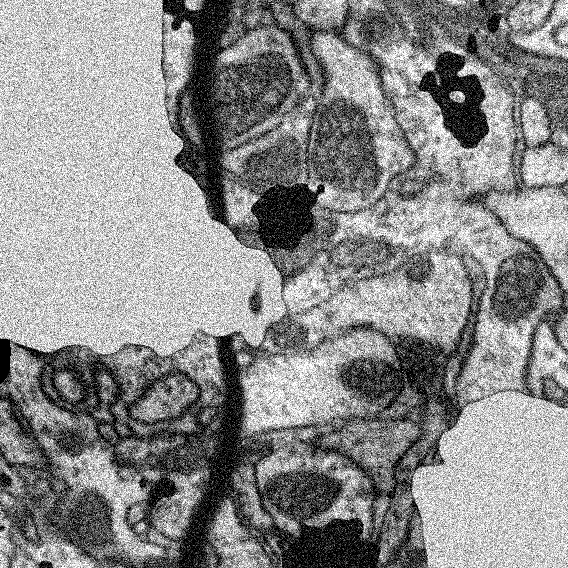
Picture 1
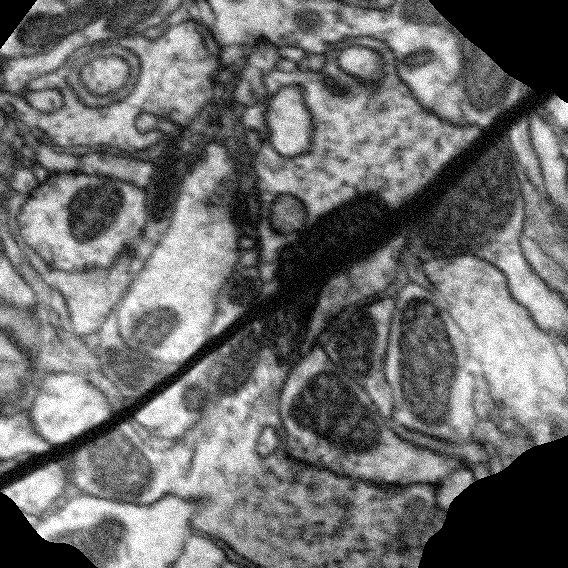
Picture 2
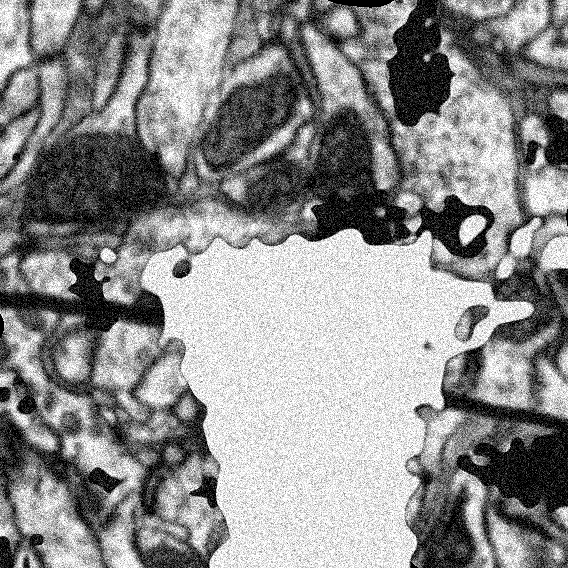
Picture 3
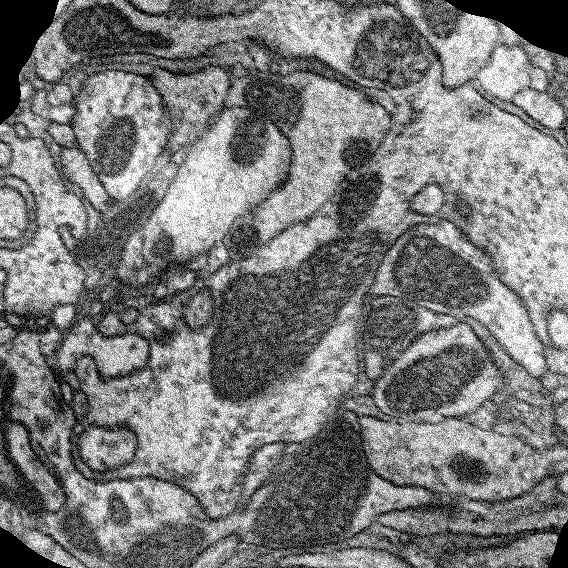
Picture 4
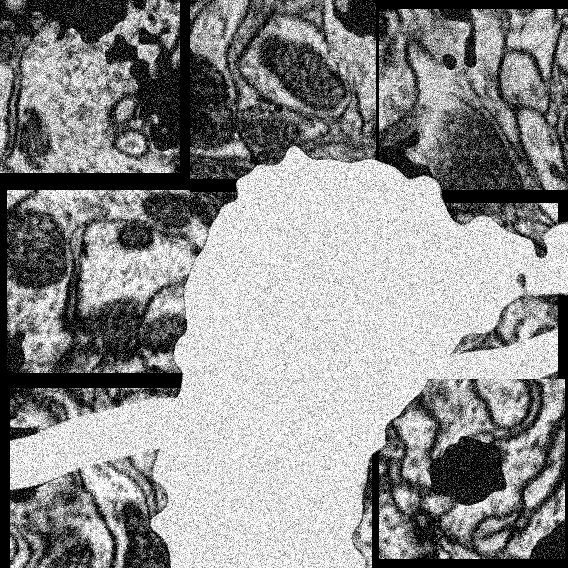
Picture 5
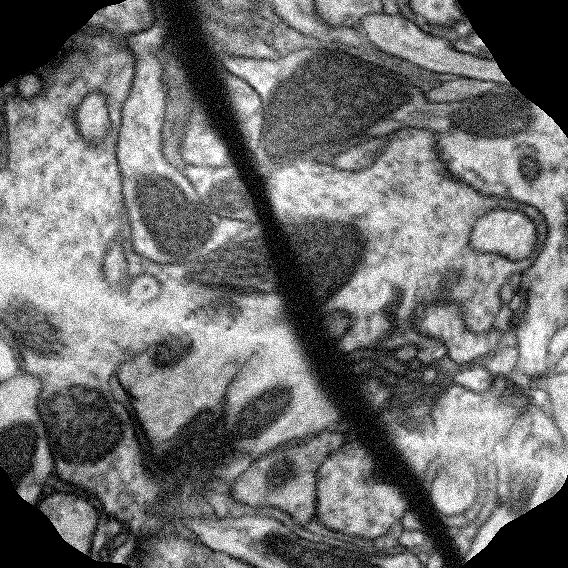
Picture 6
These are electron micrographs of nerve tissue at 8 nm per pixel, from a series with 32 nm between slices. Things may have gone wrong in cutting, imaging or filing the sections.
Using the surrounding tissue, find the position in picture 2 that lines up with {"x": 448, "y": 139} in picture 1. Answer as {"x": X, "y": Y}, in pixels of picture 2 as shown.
{"x": 284, "y": 501}

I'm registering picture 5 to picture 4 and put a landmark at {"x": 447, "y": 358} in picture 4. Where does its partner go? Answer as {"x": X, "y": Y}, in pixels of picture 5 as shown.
{"x": 273, "y": 65}

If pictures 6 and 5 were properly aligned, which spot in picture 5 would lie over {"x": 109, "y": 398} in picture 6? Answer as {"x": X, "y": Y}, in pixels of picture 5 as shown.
{"x": 66, "y": 242}

